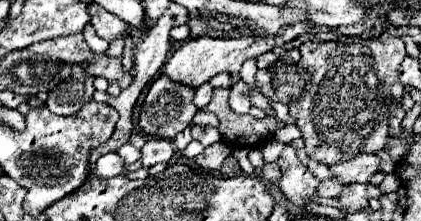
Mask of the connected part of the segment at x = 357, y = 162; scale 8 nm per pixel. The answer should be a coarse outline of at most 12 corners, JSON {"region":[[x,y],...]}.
{"region":[[360,154],[332,164],[344,186],[368,184],[378,170],[378,156]]}

